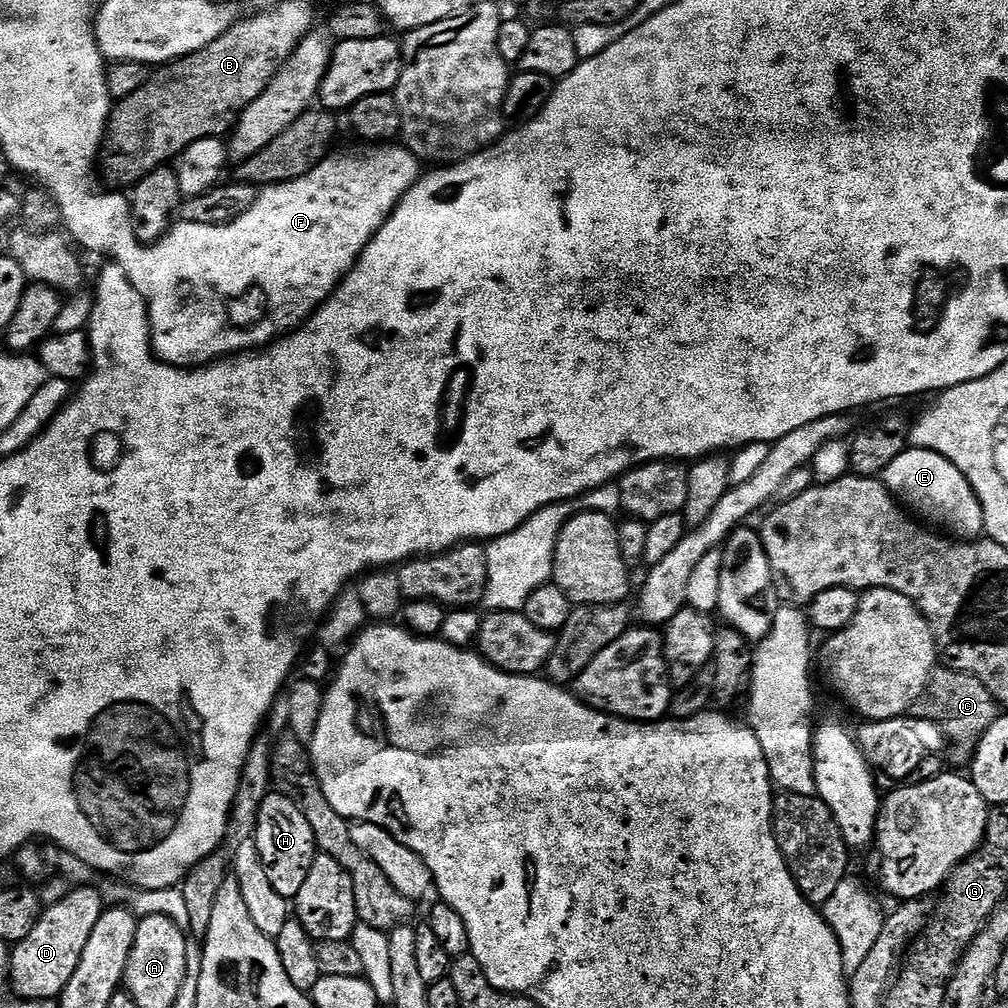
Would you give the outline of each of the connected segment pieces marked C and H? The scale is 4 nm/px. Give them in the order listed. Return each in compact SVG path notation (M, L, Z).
M937 667L928 680L928 688L922 697L923 707L928 707L927 719L944 731L945 737L950 741L952 748L952 760L956 764L967 765L973 759L976 745L986 734L986 730L996 721L998 705L990 690L965 672L959 672L953 668Z
M275 790L269 791L268 797L256 815L254 839L258 846L258 854L262 858L262 866L266 866L266 875L270 883L282 898L295 901L298 890L306 883L306 874L310 874L310 866L318 855L314 830L310 830L310 822L302 815L302 810Z

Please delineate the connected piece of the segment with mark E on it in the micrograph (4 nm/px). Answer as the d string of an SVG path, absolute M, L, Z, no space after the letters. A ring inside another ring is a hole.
M909 446L886 466L882 483L909 513L953 537L976 538L984 532L984 511L966 474L942 454Z

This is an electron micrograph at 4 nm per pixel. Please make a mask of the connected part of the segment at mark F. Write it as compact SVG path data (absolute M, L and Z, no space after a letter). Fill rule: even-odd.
M389 142L383 146L369 147L367 149L369 152L360 152L357 156L329 155L321 160L318 166L314 166L306 174L302 174L302 178L294 178L281 184L269 184L261 187L254 206L250 206L250 210L246 210L246 214L242 214L237 220L214 226L180 220L173 223L169 227L168 233L153 245L145 244L144 241L136 237L132 206L129 197L124 194L116 194L120 196L105 194L100 200L92 200L92 204L88 204L88 220L72 220L72 212L68 212L68 217L62 221L62 224L67 235L81 249L84 247L88 252L109 252L112 255L109 257L115 263L120 264L122 270L126 270L126 278L130 278L134 290L138 290L138 294L142 294L144 303L148 305L148 324L152 327L152 350L156 359L161 360L164 364L173 364L176 368L198 368L223 360L225 356L235 356L237 352L259 350L271 344L273 340L280 339L289 330L299 328L336 291L336 287L343 282L345 276L356 265L357 258L364 253L364 247L371 242L374 234L378 234L381 226L392 217L393 210L400 205L400 199L407 194L408 188L414 186L414 182L422 175L422 162L419 158L407 148L403 146L395 148L396 146L395 143Z

